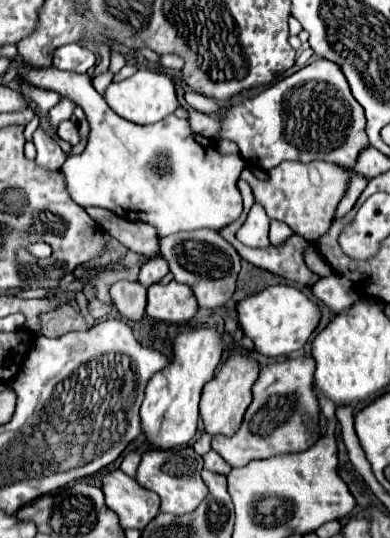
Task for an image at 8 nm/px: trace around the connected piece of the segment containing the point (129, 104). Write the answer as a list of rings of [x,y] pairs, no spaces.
[[[140,69],[130,79],[120,81],[120,83],[112,83],[106,89],[104,99],[120,117],[124,117],[132,123],[138,123],[138,125],[150,125],[150,123],[162,121],[164,117],[172,115],[180,107],[174,81],[168,75],[158,73],[158,71],[150,71],[150,69]]]

